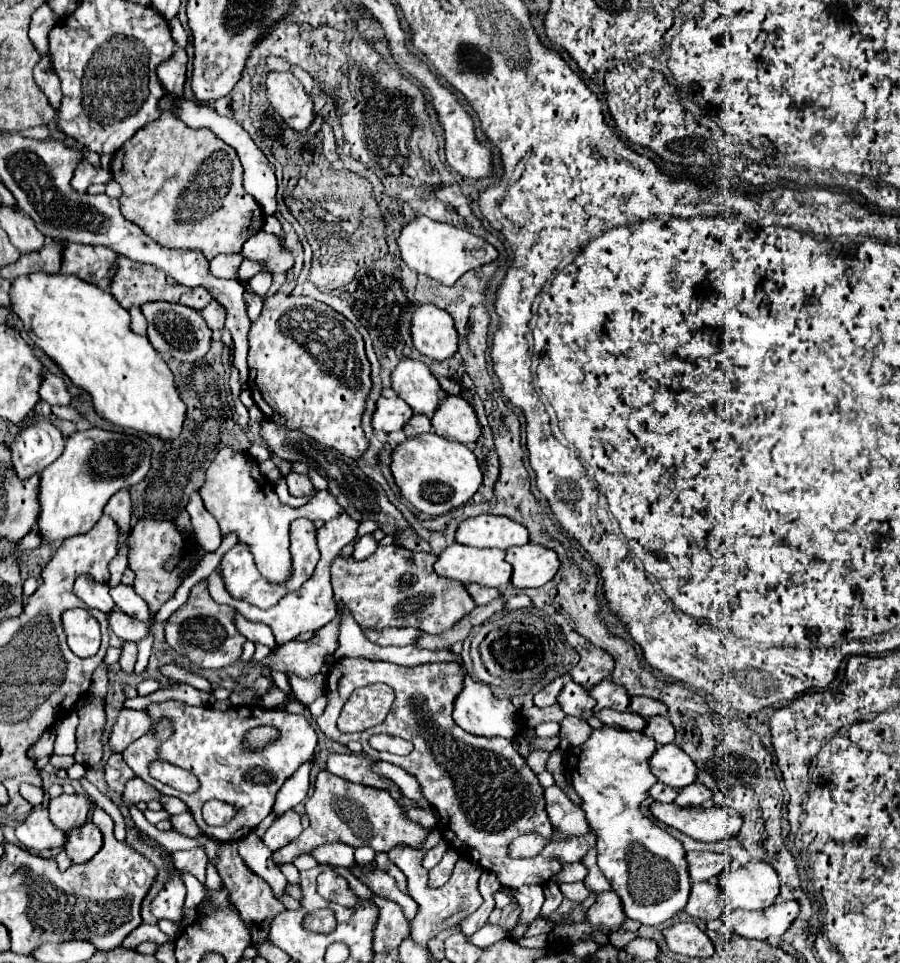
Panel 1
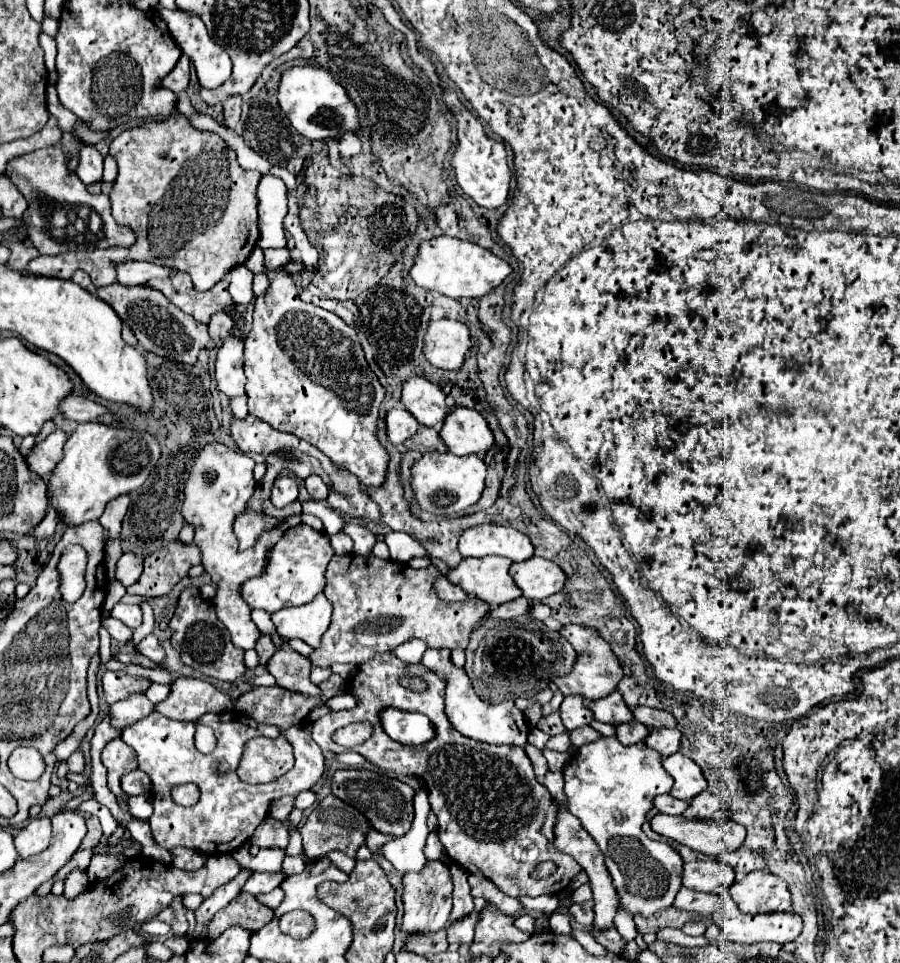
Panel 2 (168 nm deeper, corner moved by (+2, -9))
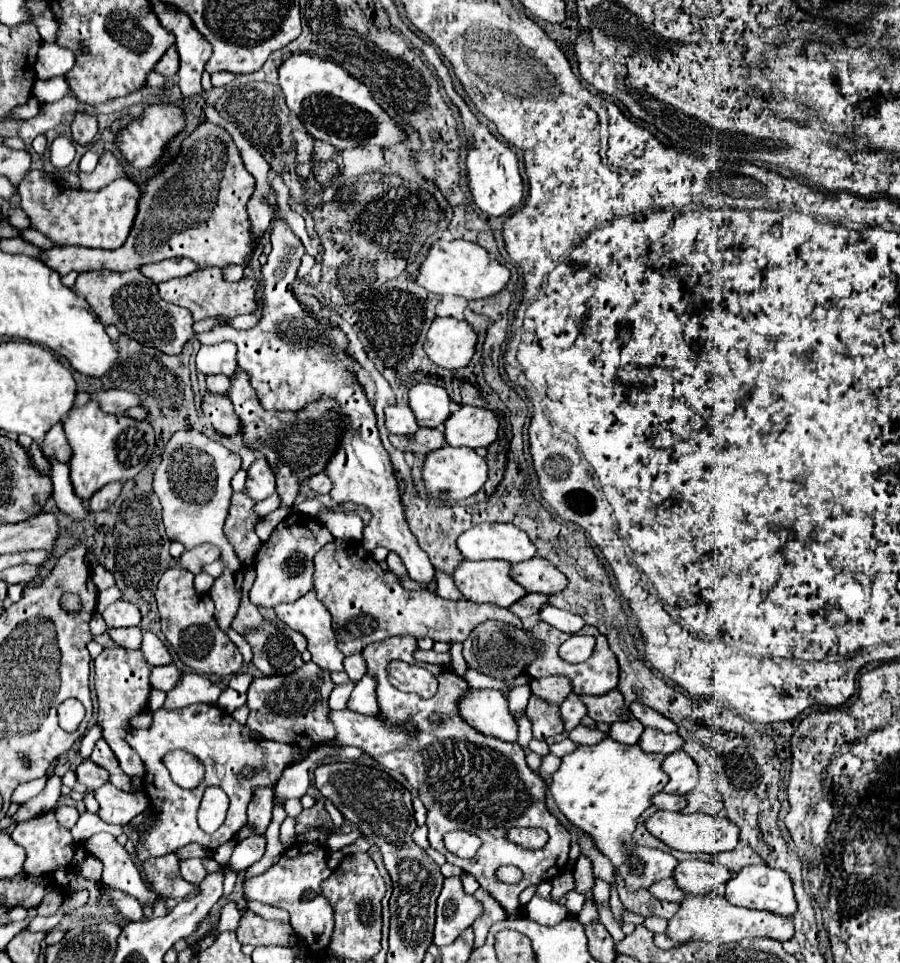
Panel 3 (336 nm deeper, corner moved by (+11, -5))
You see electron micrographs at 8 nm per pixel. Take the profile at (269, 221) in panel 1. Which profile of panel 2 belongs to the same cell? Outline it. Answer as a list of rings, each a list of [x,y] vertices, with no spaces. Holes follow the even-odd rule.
[[[266,249],[264,255],[266,255],[266,267],[268,267],[268,269],[278,269],[278,267],[284,265],[284,263],[288,261],[288,257],[290,257],[288,249]]]

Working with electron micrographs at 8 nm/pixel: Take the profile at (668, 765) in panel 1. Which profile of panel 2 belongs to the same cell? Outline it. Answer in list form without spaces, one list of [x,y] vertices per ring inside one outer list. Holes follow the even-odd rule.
[[[674,753],[674,755],[666,757],[664,769],[674,777],[674,787],[670,793],[676,799],[690,801],[692,797],[696,797],[700,791],[706,789],[706,779],[704,779],[700,767],[692,759],[684,757],[682,753]]]

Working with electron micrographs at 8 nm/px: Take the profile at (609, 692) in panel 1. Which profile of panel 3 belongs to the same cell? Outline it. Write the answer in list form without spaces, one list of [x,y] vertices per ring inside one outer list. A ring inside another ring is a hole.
[[[613,689],[605,695],[583,695],[581,701],[587,705],[587,713],[597,723],[615,723],[615,721],[627,721],[631,717],[629,709],[625,707],[623,695]]]

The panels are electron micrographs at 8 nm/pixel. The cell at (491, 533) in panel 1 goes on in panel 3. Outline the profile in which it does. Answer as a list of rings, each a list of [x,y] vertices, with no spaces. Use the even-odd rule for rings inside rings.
[[[479,523],[461,533],[457,547],[465,559],[505,559],[521,563],[535,557],[535,545],[527,533],[507,523]]]

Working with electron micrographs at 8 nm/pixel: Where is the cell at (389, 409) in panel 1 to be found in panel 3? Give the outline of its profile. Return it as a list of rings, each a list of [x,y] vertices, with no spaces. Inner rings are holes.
[[[391,405],[385,409],[385,427],[389,433],[413,435],[419,425],[407,405]]]

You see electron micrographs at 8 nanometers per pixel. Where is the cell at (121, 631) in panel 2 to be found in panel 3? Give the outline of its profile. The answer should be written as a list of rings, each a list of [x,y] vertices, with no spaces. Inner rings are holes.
[[[123,627],[123,629],[107,629],[109,637],[119,645],[119,647],[125,647],[125,649],[139,649],[141,645],[141,629],[139,627]]]

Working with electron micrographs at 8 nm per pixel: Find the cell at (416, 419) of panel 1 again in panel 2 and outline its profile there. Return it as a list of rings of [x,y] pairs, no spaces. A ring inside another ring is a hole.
[[[420,427],[418,433],[406,443],[408,449],[426,453],[426,451],[448,451],[446,445],[442,443],[442,439],[438,437],[438,431],[428,429],[428,427]]]

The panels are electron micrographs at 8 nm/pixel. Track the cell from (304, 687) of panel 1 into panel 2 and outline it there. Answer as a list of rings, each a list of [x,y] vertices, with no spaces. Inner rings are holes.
[[[282,645],[266,663],[268,671],[274,675],[276,685],[286,687],[286,681],[278,679],[288,679],[288,691],[298,691],[306,695],[318,695],[318,687],[310,681],[310,669],[312,663],[308,657],[302,657],[288,645]]]

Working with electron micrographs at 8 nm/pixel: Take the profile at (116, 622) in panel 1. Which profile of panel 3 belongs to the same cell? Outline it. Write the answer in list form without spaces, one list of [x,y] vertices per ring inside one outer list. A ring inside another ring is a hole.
[[[143,631],[141,651],[143,651],[143,657],[147,659],[149,665],[167,665],[167,663],[171,663],[171,655],[169,655],[167,647],[151,631]]]

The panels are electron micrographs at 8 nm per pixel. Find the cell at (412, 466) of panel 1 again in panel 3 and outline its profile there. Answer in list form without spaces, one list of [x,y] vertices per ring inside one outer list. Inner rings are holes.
[[[445,445],[437,451],[431,451],[421,467],[421,475],[425,481],[425,489],[427,495],[433,499],[441,499],[445,503],[449,501],[459,501],[459,499],[467,499],[473,493],[477,493],[483,483],[487,481],[487,465],[485,459],[479,457],[473,449],[455,449],[451,445]]]

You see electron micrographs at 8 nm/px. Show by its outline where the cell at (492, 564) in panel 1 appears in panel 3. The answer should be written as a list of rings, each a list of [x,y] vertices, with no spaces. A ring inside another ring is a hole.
[[[461,561],[461,567],[453,571],[457,589],[477,603],[493,603],[497,607],[509,607],[519,601],[527,591],[509,577],[511,563],[489,561]]]

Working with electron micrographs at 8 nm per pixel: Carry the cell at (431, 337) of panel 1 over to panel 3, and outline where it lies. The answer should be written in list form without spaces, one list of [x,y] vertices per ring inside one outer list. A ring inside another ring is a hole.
[[[435,317],[425,341],[425,353],[443,369],[465,367],[475,353],[477,335],[465,321],[453,317]]]

